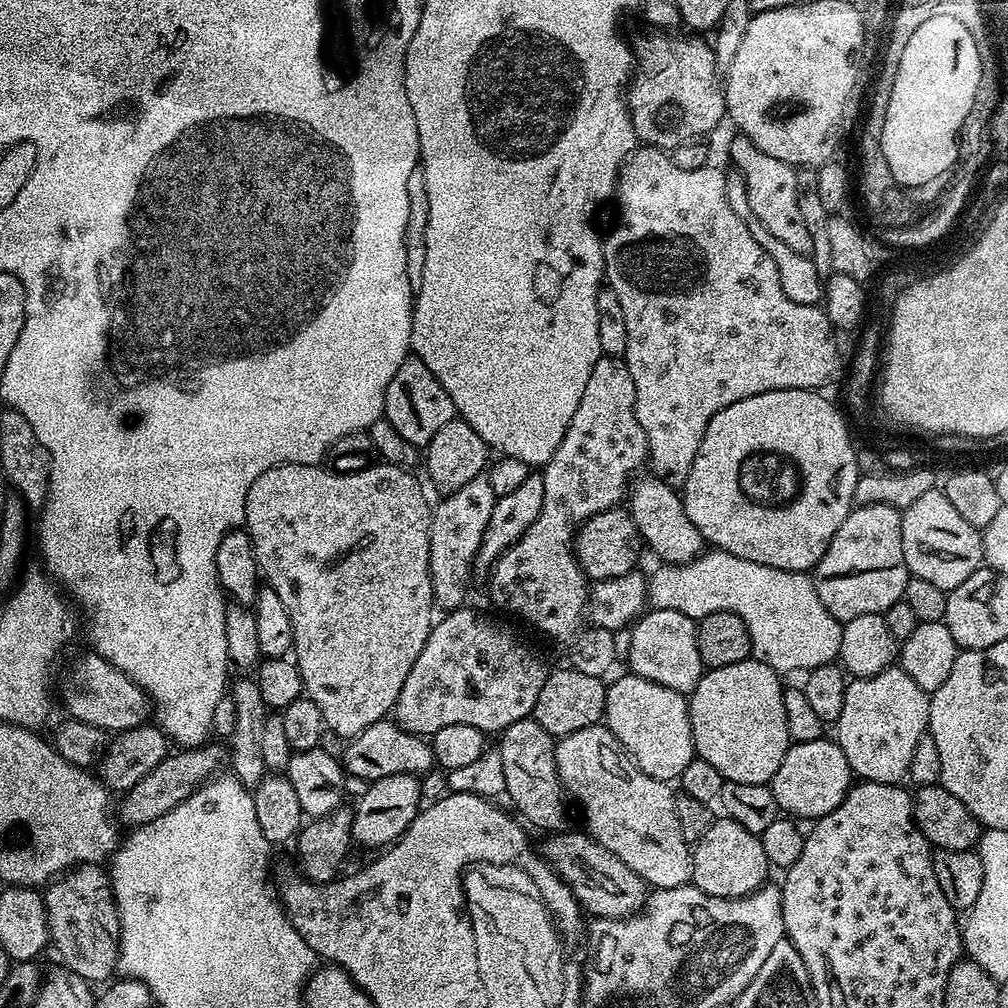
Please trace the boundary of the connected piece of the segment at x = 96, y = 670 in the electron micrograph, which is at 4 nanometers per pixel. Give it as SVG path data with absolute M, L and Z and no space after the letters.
M93 652L79 658L67 676L62 692L67 715L106 732L136 728L145 721L148 699L144 691L112 663Z

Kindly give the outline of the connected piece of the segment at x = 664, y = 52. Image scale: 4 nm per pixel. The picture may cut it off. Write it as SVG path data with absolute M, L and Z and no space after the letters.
M660 30L651 34L653 36L640 36L634 40L636 65L626 89L628 113L632 115L637 141L654 148L679 150L704 138L707 132L714 131L720 123L725 123L724 80L716 67L714 50L707 39L696 34L665 34Z

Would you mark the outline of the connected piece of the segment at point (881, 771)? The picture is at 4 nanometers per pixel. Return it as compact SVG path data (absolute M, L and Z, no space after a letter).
M899 666L849 683L842 716L834 725L834 739L861 781L900 784L907 777L910 758L914 758L914 746L918 746L918 738L929 731L929 697L929 693L923 692L918 682Z

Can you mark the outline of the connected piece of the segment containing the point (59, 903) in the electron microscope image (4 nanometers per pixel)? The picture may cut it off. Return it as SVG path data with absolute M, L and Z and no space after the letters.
M83 864L77 865L76 868L71 869L64 875L61 875L59 879L53 881L43 893L44 908L47 910L47 926L49 941L56 948L59 956L62 958L61 963L72 972L78 974L84 980L94 984L98 984L98 981L107 981L112 972L115 973L118 961L119 961L119 948L120 948L120 916L117 913L116 896L113 894L111 877L107 874L107 871L101 866L96 864Z

